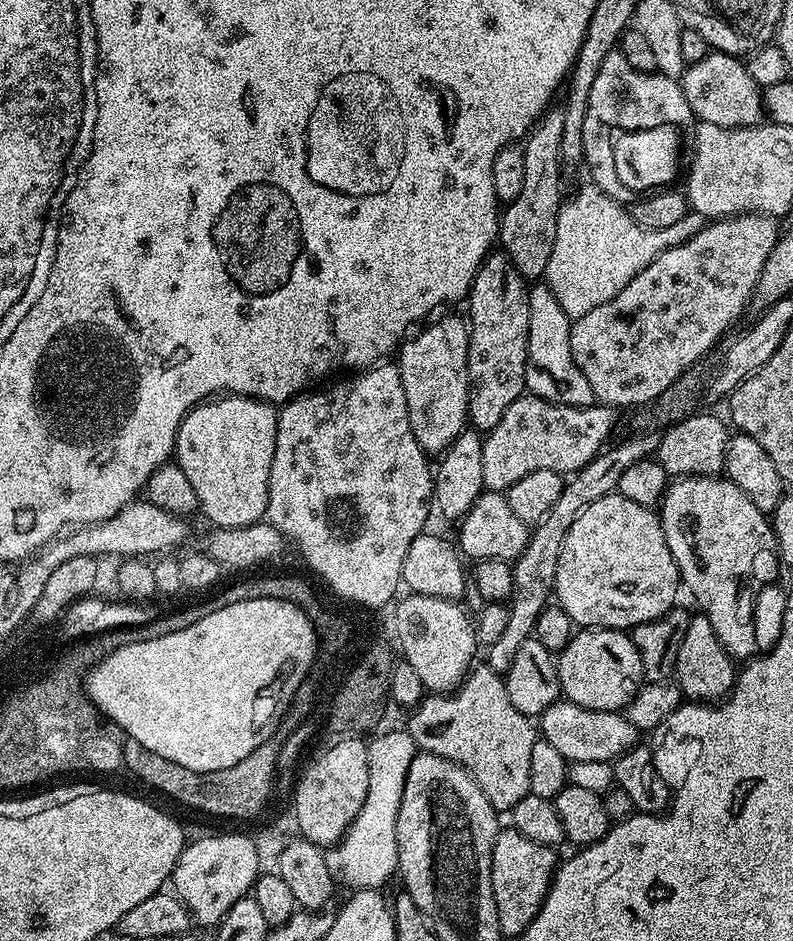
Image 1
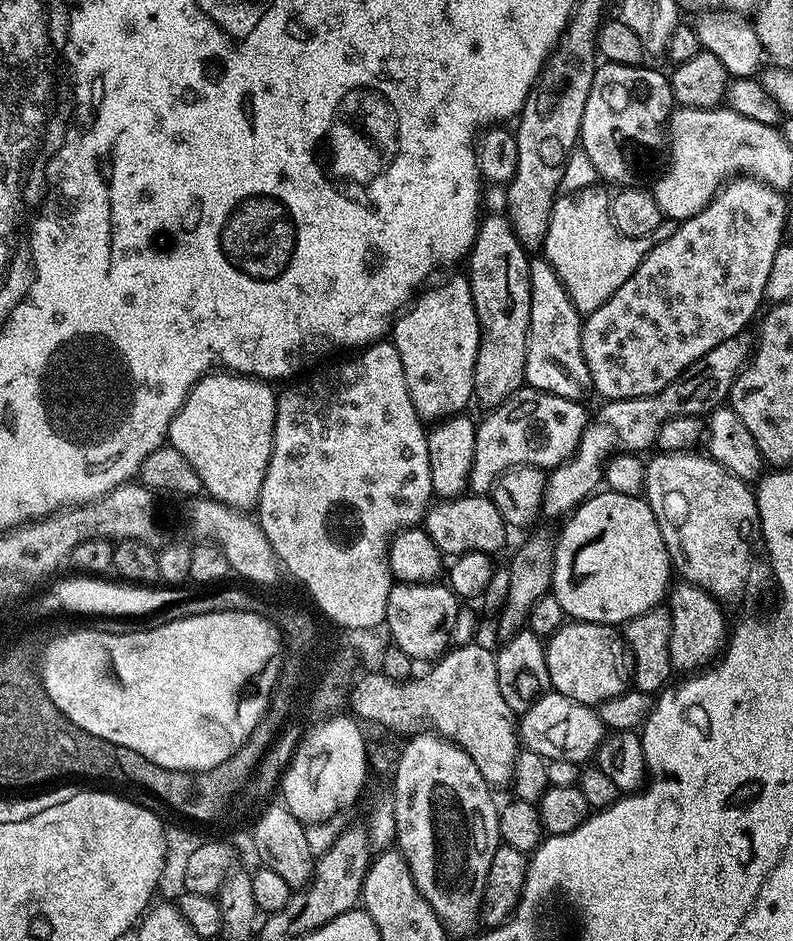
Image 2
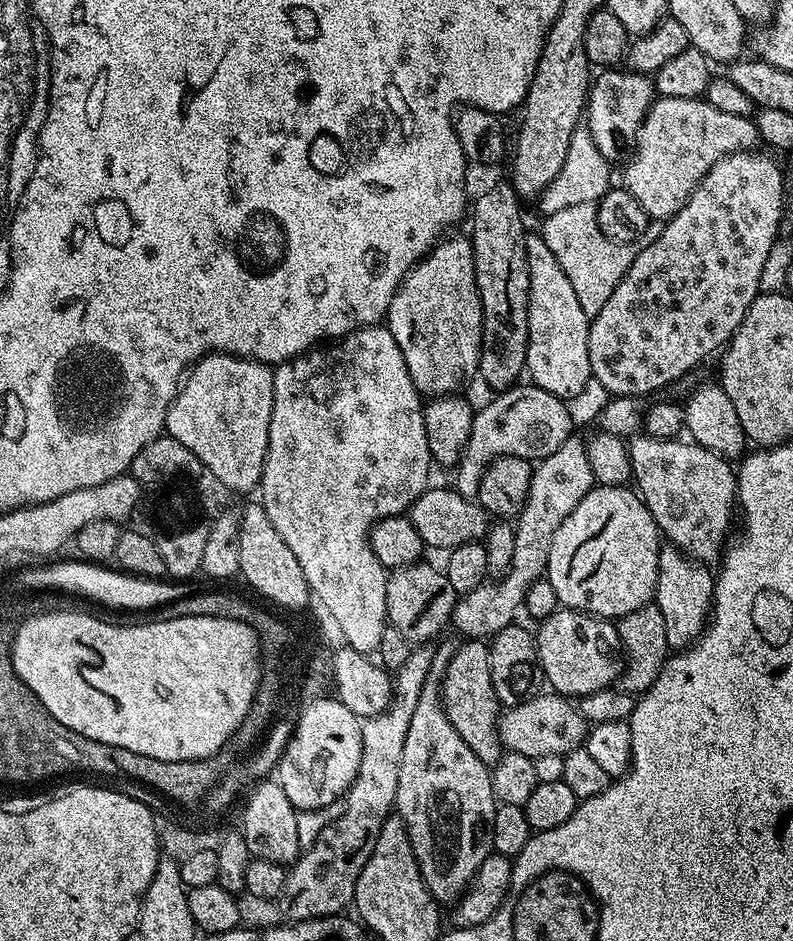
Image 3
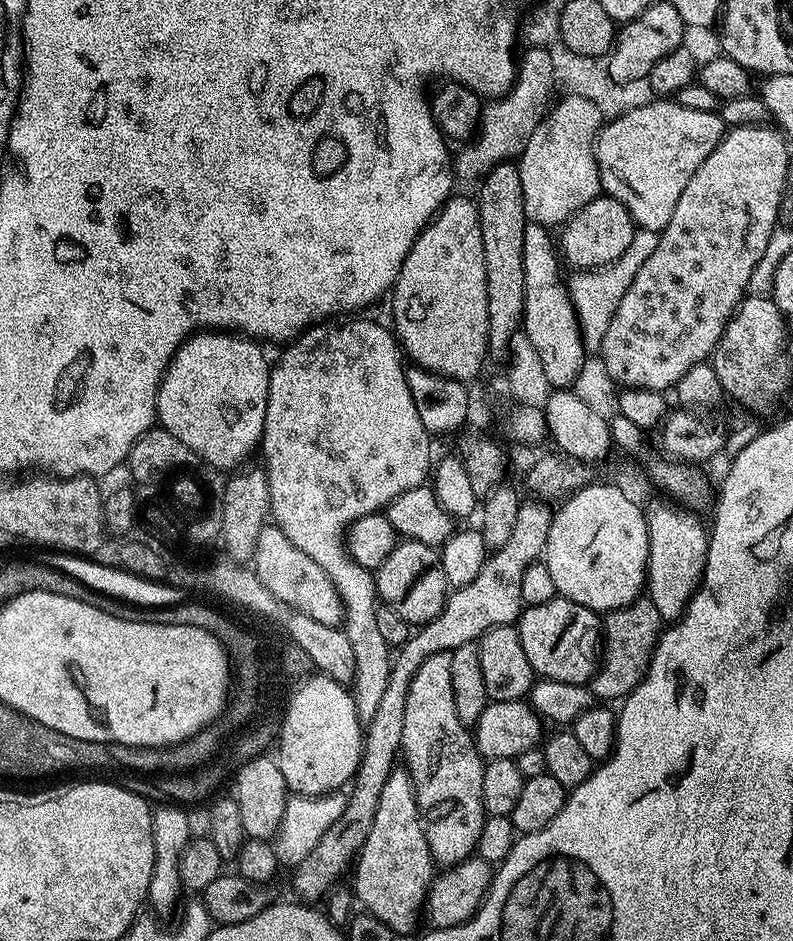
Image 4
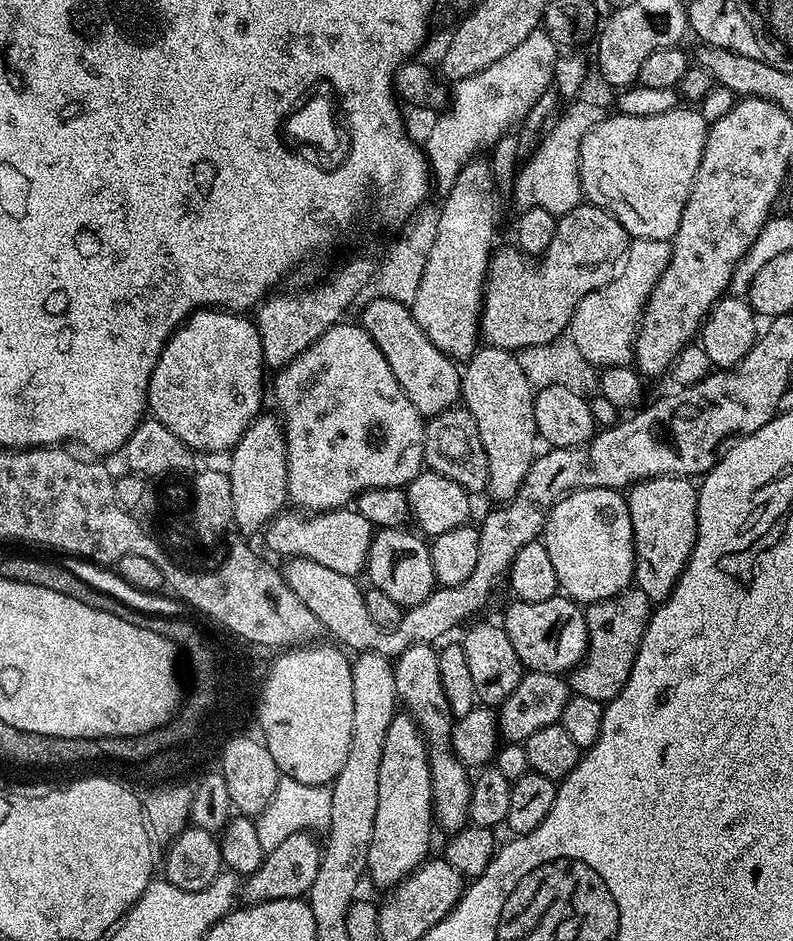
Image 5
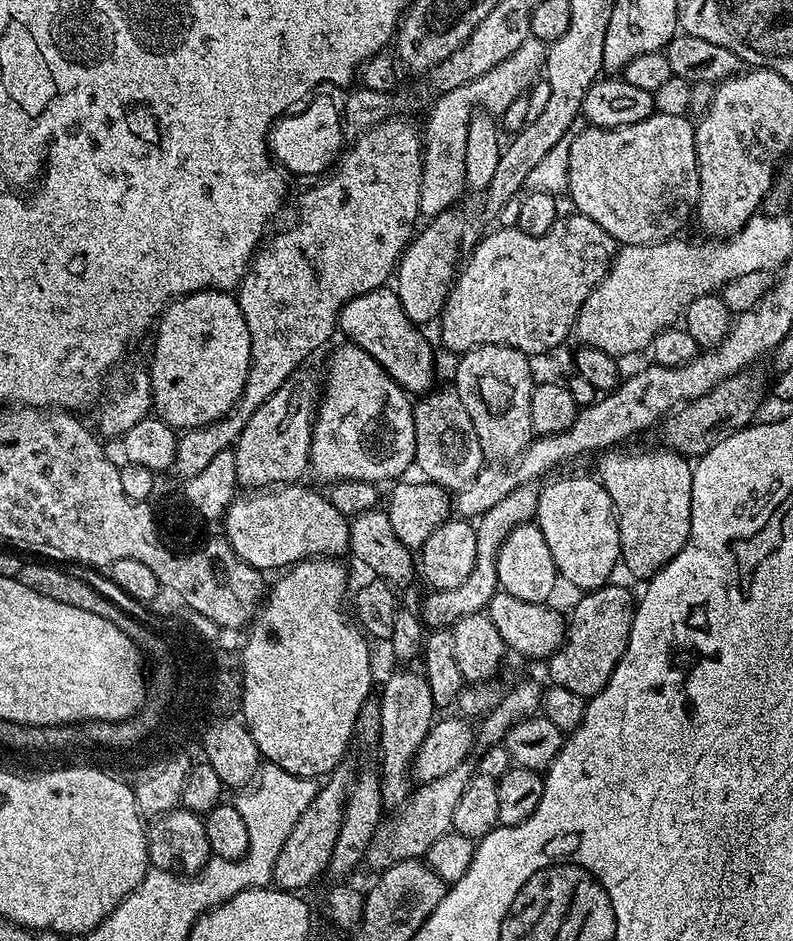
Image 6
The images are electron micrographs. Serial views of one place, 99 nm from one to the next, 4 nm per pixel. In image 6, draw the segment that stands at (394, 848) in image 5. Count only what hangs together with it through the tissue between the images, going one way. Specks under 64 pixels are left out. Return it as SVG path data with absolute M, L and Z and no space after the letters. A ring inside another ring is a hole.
M404 666L384 684L384 690L378 697L380 706L380 738L378 749L384 757L380 760L378 775L380 793L384 807L396 810L412 794L414 789L413 760L422 746L423 739L432 728L438 709L432 701L432 687L423 671L411 672L411 667ZM436 714L436 715L434 715ZM434 715L434 716L432 716Z

